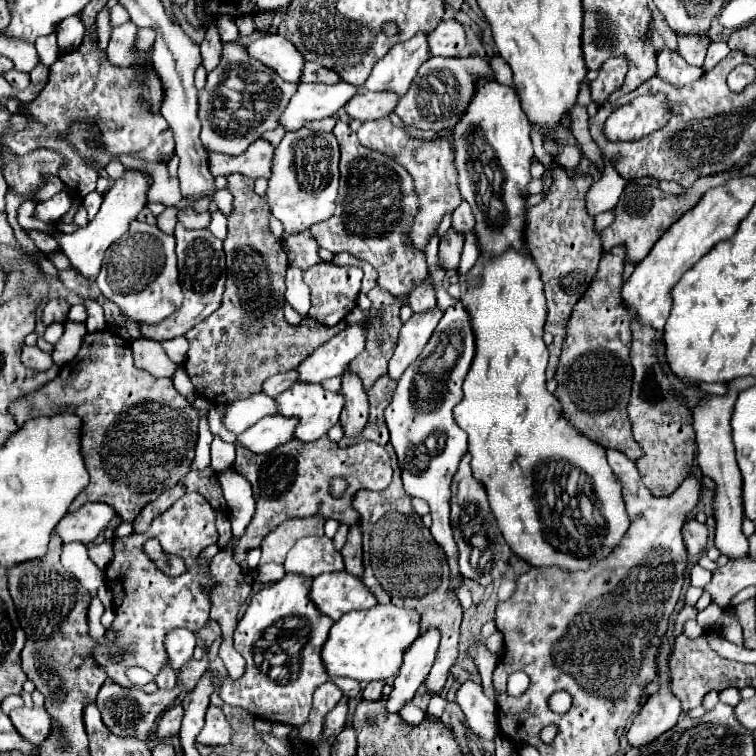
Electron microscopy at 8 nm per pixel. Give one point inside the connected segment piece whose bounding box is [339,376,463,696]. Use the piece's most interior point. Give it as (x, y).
(404, 566)

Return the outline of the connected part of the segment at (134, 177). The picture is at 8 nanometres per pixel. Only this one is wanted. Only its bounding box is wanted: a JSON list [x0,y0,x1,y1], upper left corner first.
[55,170,149,278]

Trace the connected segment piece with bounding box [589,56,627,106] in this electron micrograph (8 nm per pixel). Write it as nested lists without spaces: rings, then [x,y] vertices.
[[[623,56],[619,58],[609,58],[601,70],[599,70],[599,76],[597,80],[593,80],[589,84],[591,88],[591,98],[595,104],[605,104],[607,98],[617,92],[617,88],[621,88],[623,80],[625,80],[625,74],[627,74],[627,60]]]

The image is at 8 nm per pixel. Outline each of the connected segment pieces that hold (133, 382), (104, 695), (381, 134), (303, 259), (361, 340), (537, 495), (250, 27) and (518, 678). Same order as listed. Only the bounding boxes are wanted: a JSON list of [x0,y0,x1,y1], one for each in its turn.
[[9,330,199,522],[97,680,181,740],[357,118,461,252],[283,230,321,270],[297,320,367,384],[455,248,629,572],[235,15,256,36],[508,671,529,696]]

